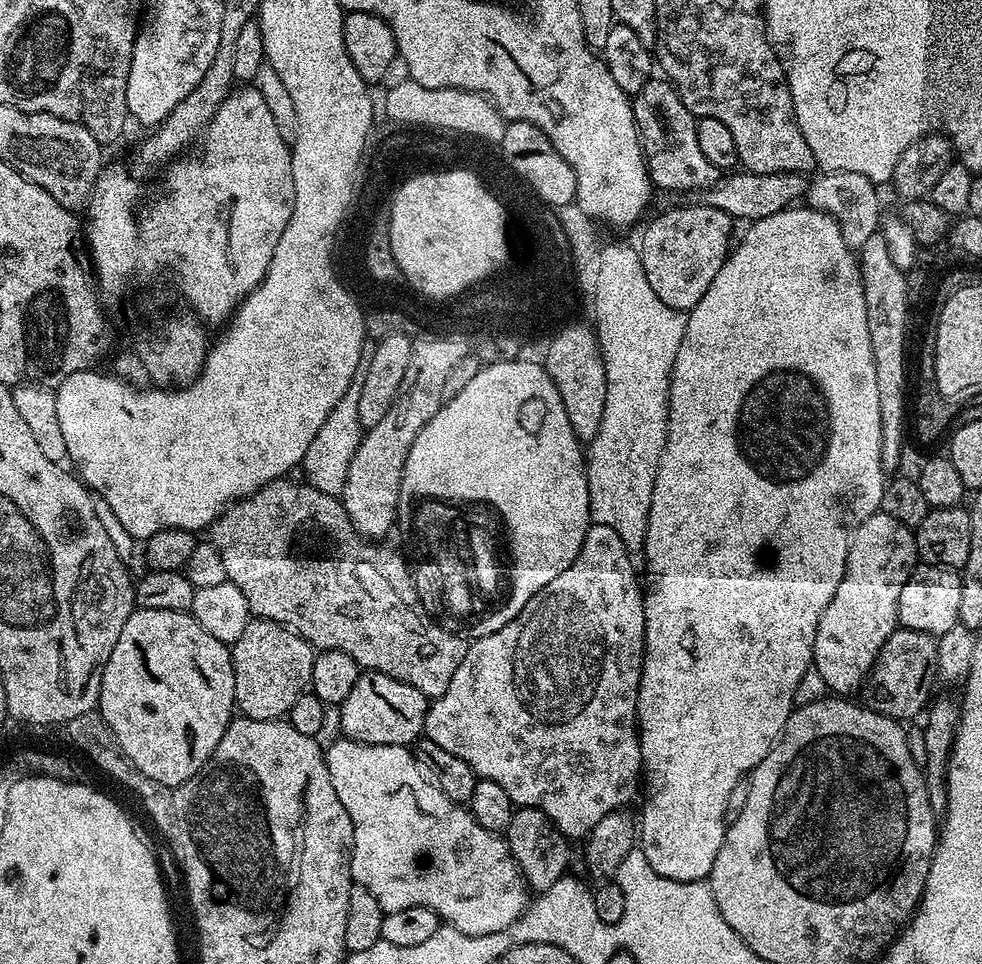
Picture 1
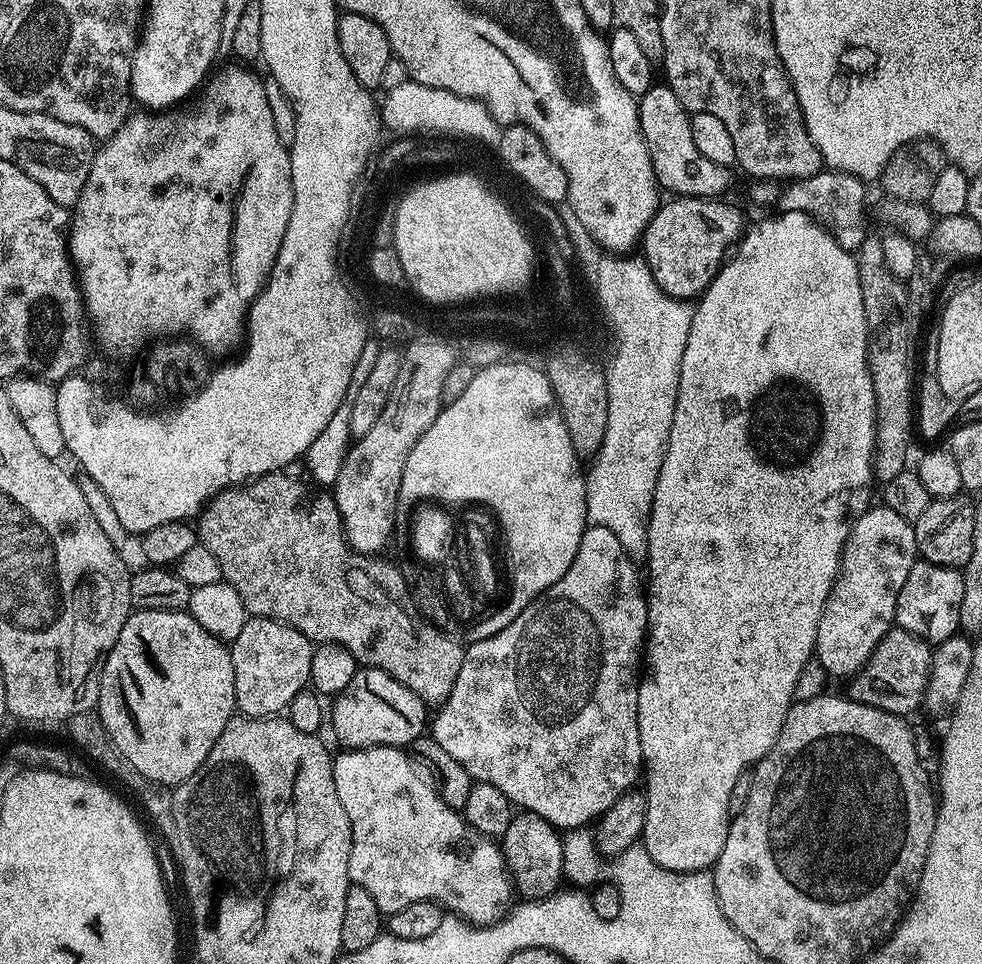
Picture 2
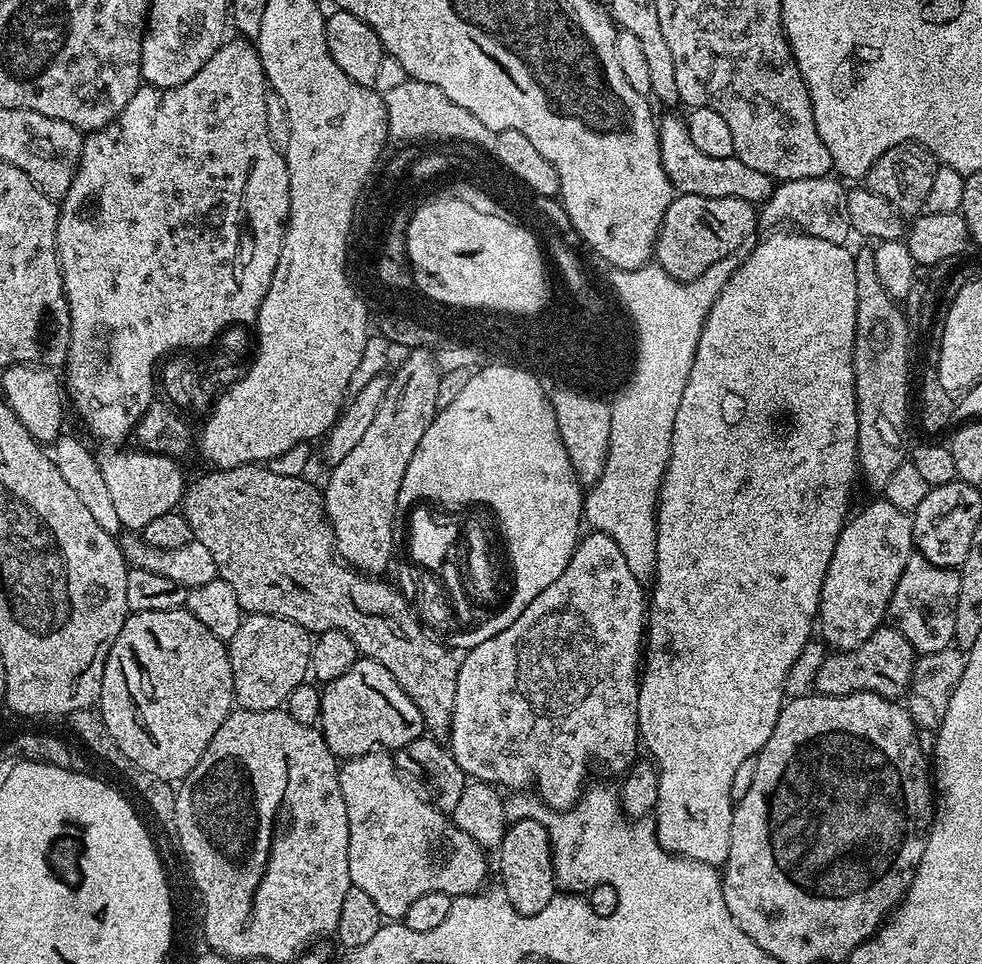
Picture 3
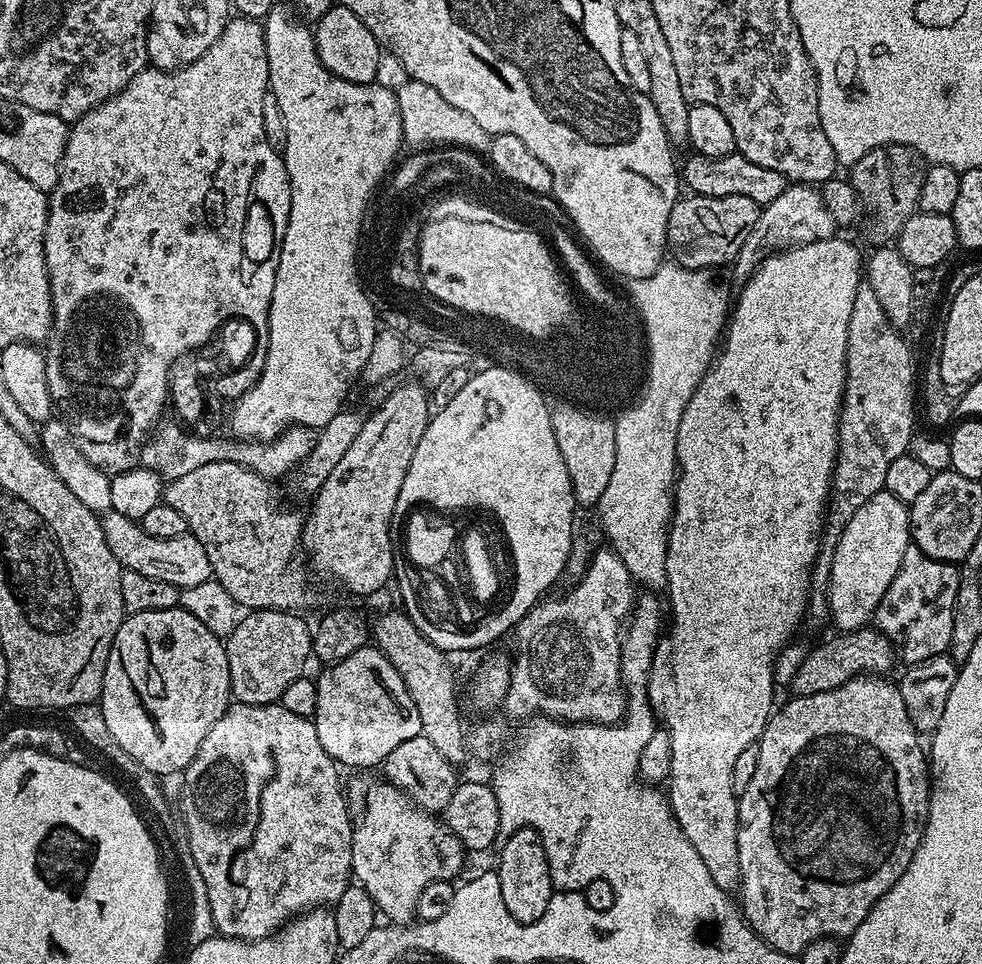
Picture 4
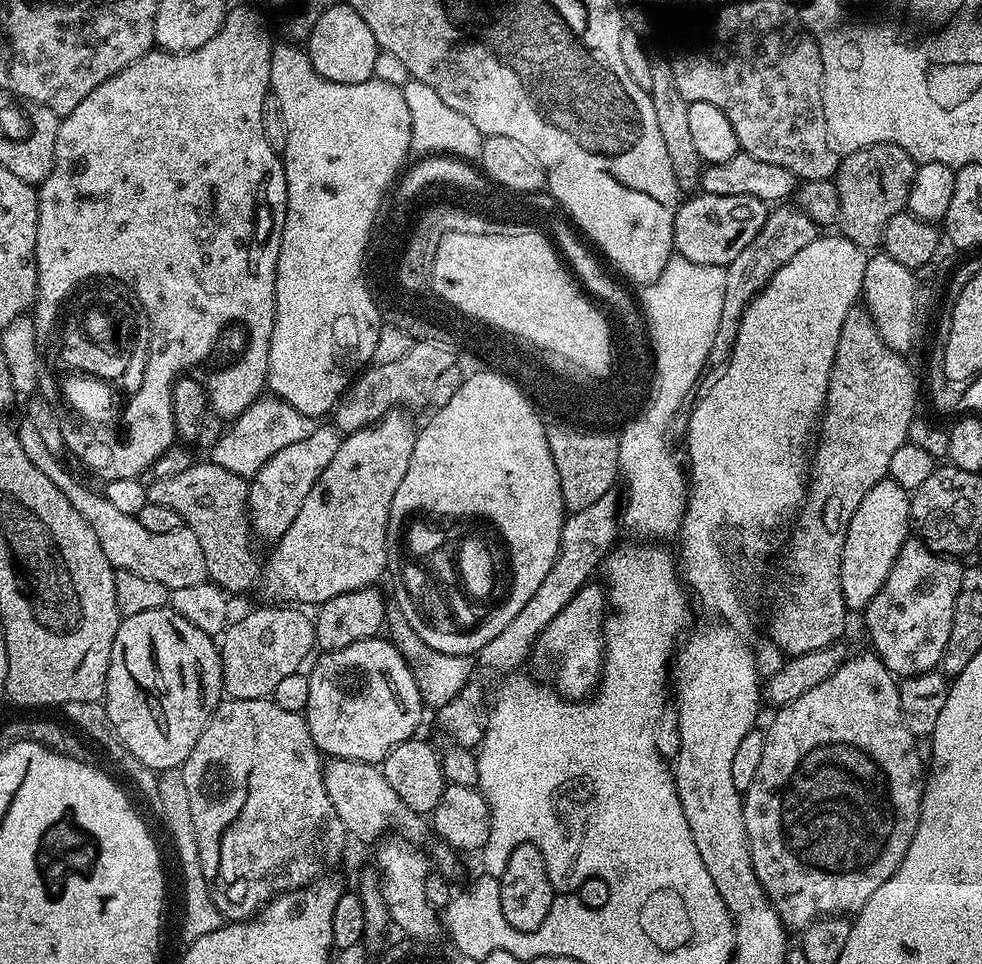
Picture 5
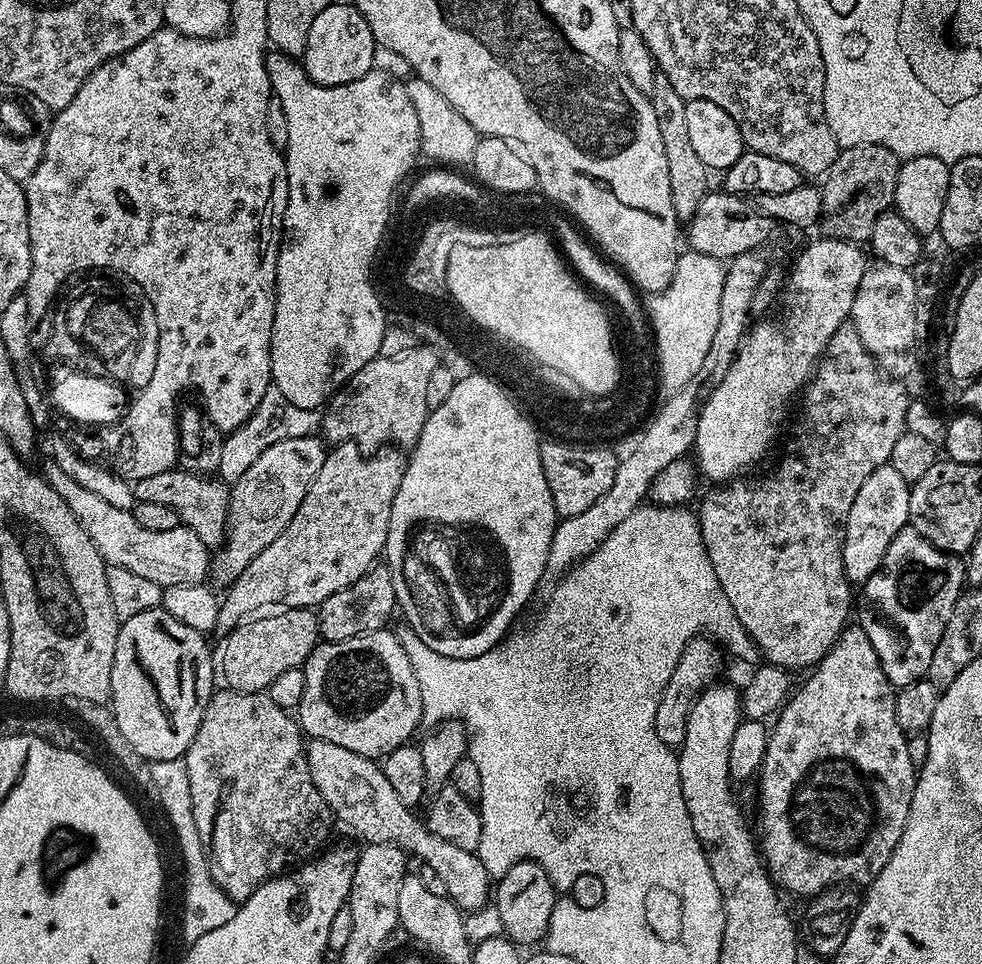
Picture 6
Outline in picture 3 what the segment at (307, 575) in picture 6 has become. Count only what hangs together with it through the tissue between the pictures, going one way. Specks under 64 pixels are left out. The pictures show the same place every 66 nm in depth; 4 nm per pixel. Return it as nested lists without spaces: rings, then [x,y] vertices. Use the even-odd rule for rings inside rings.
[[[413,347],[412,353],[400,364],[396,373],[391,373],[386,390],[386,398],[382,398],[382,406],[378,406],[378,415],[366,434],[359,440],[358,446],[342,458],[328,476],[328,485],[323,485],[324,509],[328,512],[328,521],[336,539],[336,551],[341,560],[352,565],[357,572],[380,574],[392,560],[392,547],[397,543],[394,538],[394,518],[398,490],[402,490],[402,478],[406,478],[406,466],[410,466],[410,458],[414,458],[414,450],[418,450],[418,442],[422,442],[422,434],[434,422],[438,411],[438,386],[441,371],[436,364],[436,357],[427,347]]]

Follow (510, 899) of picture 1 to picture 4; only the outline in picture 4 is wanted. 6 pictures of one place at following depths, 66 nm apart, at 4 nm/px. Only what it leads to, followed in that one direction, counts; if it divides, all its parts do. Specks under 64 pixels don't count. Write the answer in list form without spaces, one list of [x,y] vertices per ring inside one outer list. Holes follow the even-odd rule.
[[[377,778],[373,784],[356,784],[346,792],[354,809],[353,856],[351,875],[364,887],[376,903],[379,915],[388,922],[408,922],[416,916],[418,894],[430,882],[455,881],[464,868],[466,849],[454,833],[449,832],[433,813],[417,808],[415,802],[402,790]]]

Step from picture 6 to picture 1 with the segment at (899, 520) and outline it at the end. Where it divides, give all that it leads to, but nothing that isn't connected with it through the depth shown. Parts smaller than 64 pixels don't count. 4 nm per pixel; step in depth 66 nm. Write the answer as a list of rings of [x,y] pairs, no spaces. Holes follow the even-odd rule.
[[[881,510],[852,531],[844,577],[842,582],[838,582],[834,598],[830,598],[830,606],[826,606],[826,610],[822,610],[822,618],[818,618],[818,634],[814,638],[812,651],[812,664],[818,674],[822,674],[829,693],[852,694],[848,692],[861,691],[864,679],[874,666],[886,638],[890,638],[890,634],[898,627],[898,598],[902,594],[902,586],[906,586],[916,567],[916,533],[898,522],[898,518],[890,518],[890,514]]]

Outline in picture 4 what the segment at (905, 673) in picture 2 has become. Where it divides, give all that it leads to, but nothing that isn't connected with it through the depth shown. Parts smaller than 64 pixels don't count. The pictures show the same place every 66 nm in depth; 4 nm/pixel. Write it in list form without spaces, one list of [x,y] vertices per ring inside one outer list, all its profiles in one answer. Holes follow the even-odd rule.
[[[865,626],[856,632],[836,634],[833,640],[820,644],[805,655],[798,674],[792,679],[791,691],[797,696],[822,694],[834,690],[855,676],[865,674],[888,674],[892,663],[897,663],[898,653],[892,643],[875,626]]]

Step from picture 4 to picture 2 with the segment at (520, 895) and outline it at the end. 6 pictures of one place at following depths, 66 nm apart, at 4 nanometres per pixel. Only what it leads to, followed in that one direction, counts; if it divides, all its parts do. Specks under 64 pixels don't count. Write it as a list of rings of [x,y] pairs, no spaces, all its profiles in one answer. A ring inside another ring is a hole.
[[[517,811],[512,817],[510,826],[502,838],[502,851],[504,853],[504,863],[508,866],[508,874],[514,885],[515,891],[520,892],[525,901],[544,900],[548,896],[553,896],[561,887],[564,880],[564,867],[562,866],[562,850],[564,841],[561,833],[546,818],[542,818],[533,812]]]

